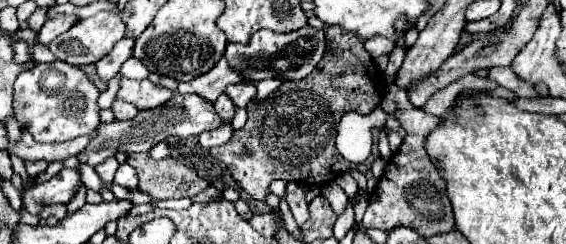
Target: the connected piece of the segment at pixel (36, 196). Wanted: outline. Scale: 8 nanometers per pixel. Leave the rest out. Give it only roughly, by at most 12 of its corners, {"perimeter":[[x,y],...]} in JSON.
{"perimeter":[[62,168],[28,188],[22,204],[32,214],[70,202],[82,186],[80,170]]}

